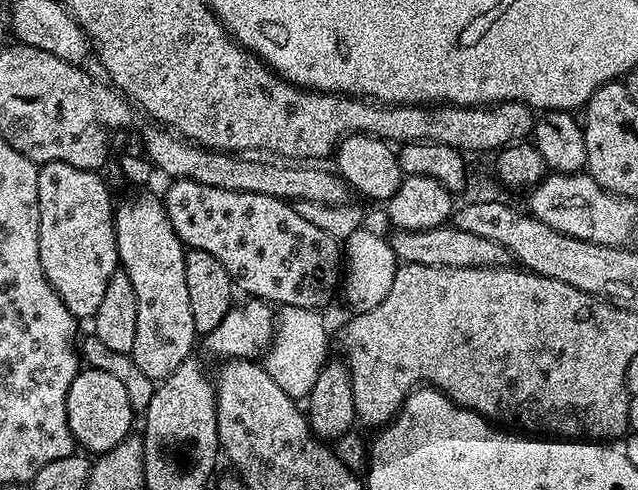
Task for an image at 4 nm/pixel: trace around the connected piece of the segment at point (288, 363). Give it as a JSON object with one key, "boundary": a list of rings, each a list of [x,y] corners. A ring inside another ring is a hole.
{"boundary":[[[283,305],[276,318],[274,340],[264,356],[266,373],[280,386],[280,390],[284,390],[295,400],[309,397],[309,392],[316,384],[319,372],[328,358],[328,336],[321,316],[317,309]]]}

